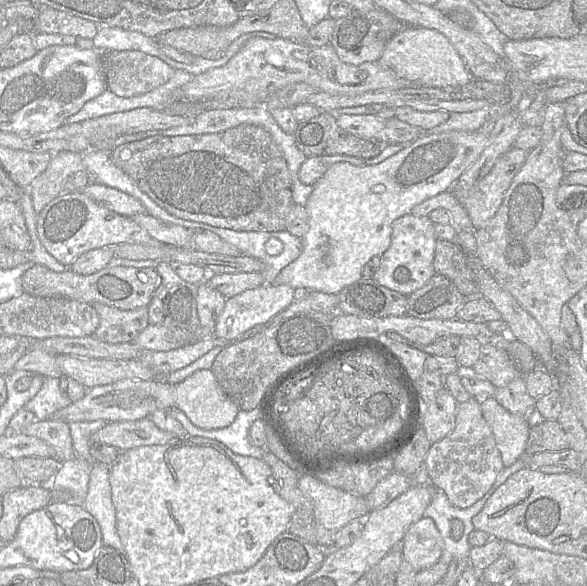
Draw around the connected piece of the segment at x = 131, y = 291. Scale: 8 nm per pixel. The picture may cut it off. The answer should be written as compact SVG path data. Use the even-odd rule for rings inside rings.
M34 264L22 276L23 290L39 297L66 297L93 305L103 303L121 310L148 307L160 284L160 276L154 268L126 266L106 267L90 275L81 275L69 268L54 272L47 267Z

